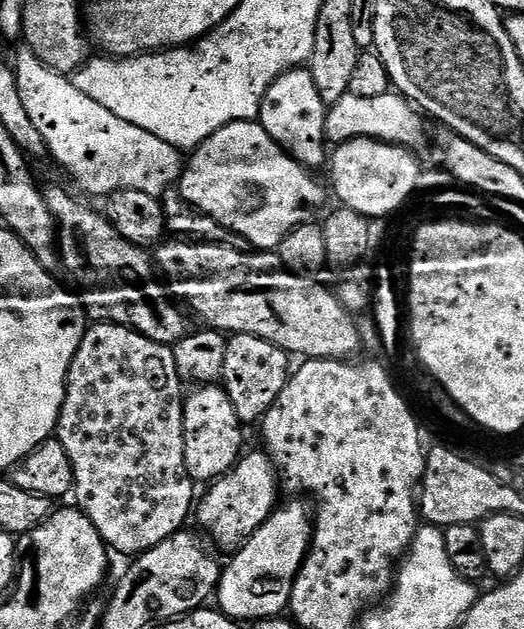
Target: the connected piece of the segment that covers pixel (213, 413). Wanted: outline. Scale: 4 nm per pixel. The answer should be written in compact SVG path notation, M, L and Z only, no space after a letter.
M196 385L186 395L183 403L183 435L185 436L185 468L191 481L196 484L210 484L223 477L235 466L244 453L244 423L239 421L237 408L229 400L222 385Z

